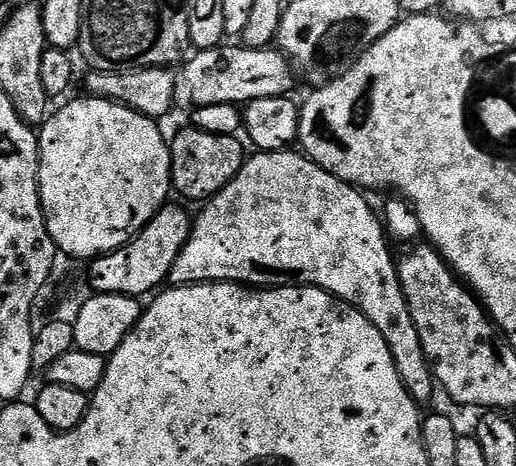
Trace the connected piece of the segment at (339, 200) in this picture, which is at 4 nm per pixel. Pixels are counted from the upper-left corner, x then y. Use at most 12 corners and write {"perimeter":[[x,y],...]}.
{"perimeter":[[299,151],[248,156],[172,286],[324,289],[437,382],[378,212]]}

